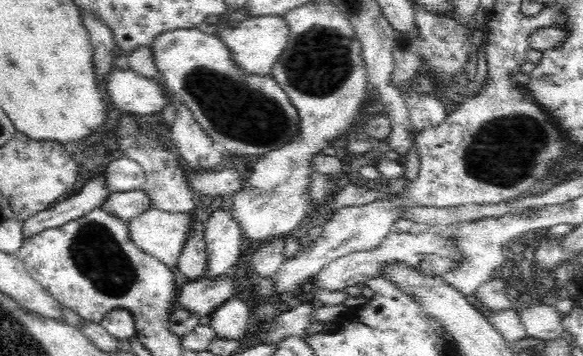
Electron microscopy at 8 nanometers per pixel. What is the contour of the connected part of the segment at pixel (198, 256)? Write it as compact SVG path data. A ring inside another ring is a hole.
M193 216L190 225L189 238L185 241L185 248L178 260L178 268L189 281L195 282L205 279L208 252L203 234L205 223Z

